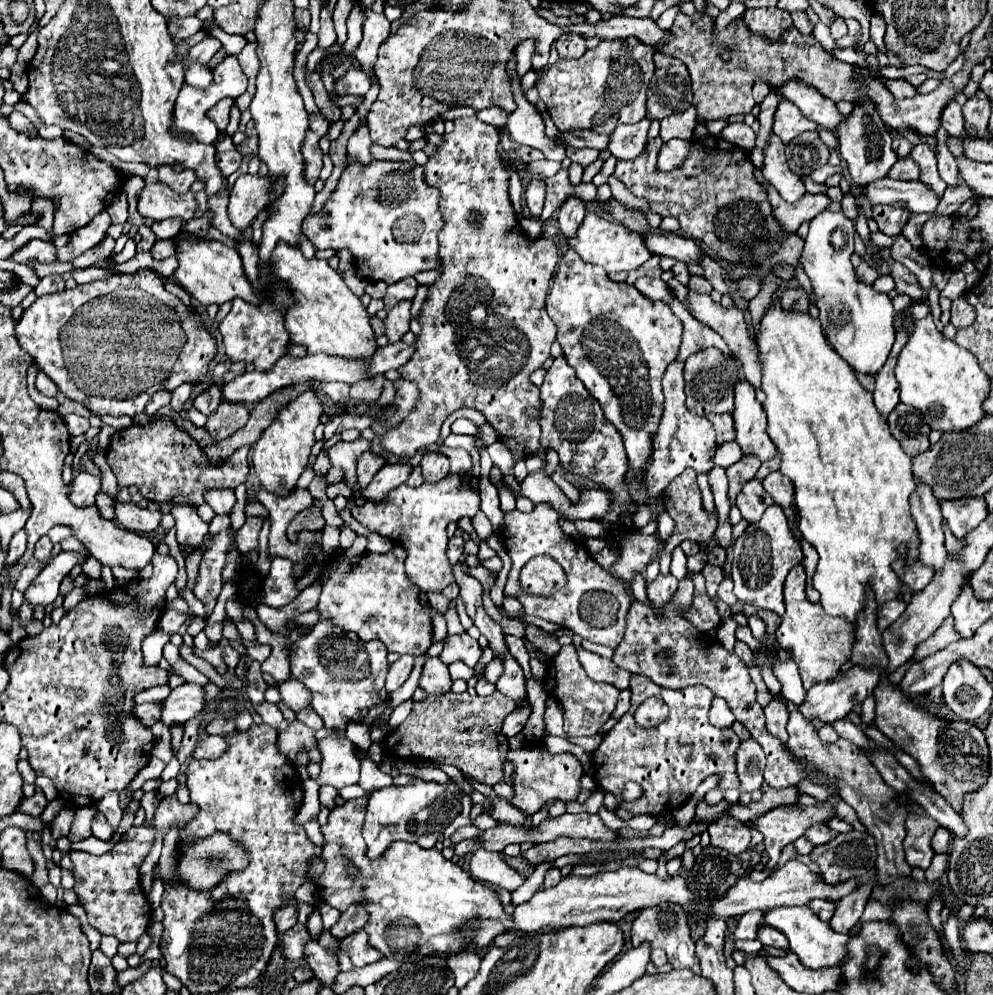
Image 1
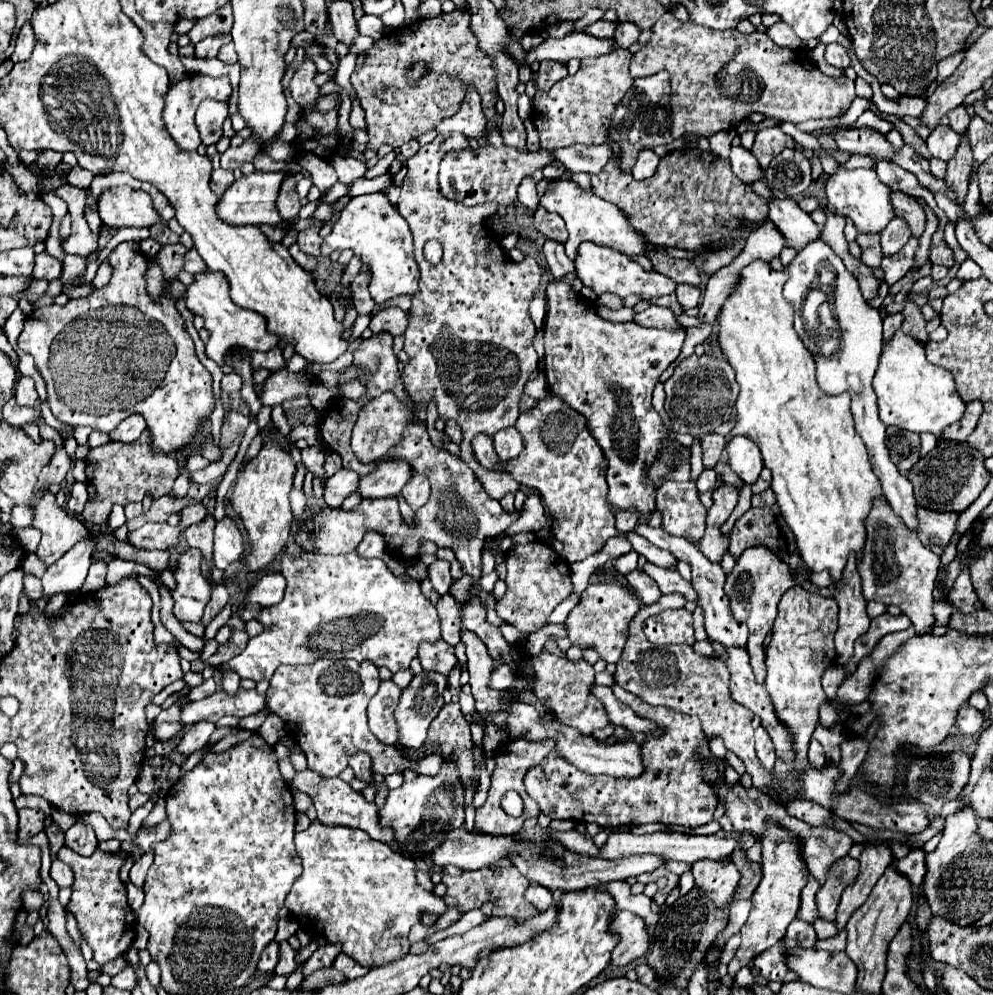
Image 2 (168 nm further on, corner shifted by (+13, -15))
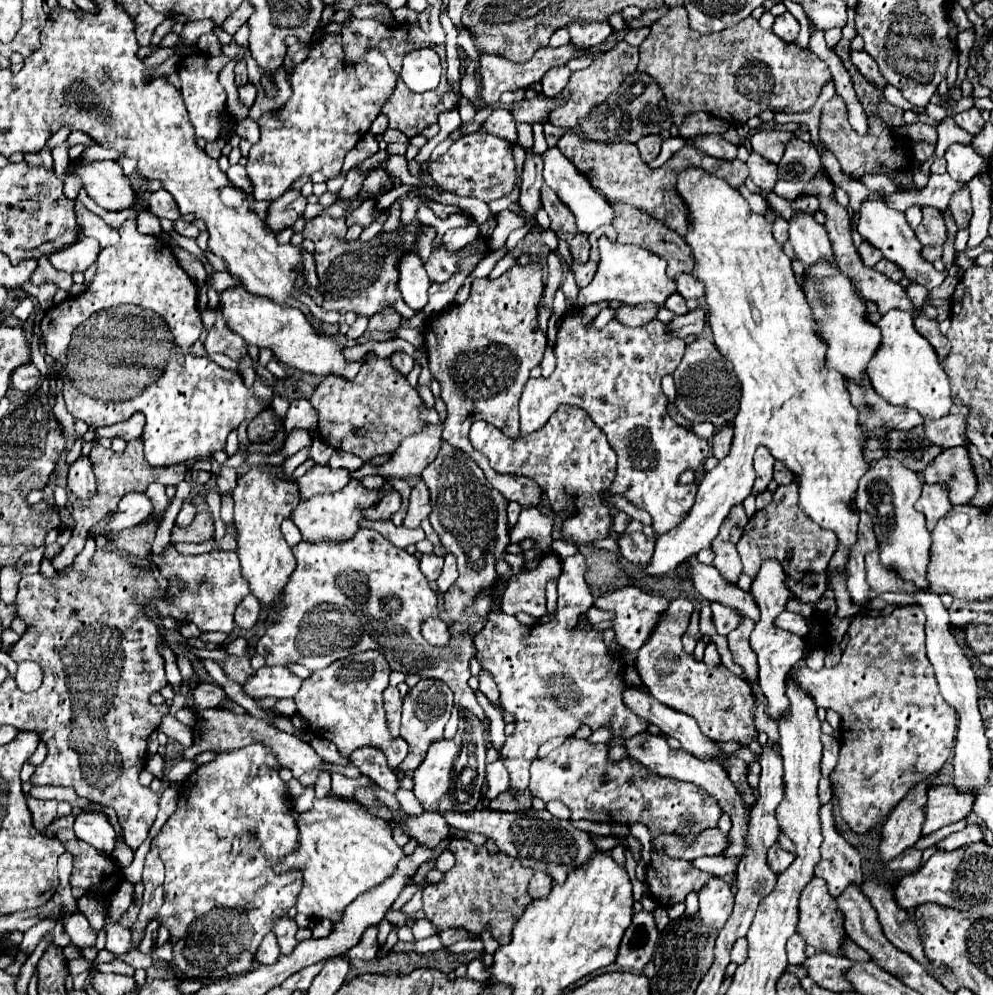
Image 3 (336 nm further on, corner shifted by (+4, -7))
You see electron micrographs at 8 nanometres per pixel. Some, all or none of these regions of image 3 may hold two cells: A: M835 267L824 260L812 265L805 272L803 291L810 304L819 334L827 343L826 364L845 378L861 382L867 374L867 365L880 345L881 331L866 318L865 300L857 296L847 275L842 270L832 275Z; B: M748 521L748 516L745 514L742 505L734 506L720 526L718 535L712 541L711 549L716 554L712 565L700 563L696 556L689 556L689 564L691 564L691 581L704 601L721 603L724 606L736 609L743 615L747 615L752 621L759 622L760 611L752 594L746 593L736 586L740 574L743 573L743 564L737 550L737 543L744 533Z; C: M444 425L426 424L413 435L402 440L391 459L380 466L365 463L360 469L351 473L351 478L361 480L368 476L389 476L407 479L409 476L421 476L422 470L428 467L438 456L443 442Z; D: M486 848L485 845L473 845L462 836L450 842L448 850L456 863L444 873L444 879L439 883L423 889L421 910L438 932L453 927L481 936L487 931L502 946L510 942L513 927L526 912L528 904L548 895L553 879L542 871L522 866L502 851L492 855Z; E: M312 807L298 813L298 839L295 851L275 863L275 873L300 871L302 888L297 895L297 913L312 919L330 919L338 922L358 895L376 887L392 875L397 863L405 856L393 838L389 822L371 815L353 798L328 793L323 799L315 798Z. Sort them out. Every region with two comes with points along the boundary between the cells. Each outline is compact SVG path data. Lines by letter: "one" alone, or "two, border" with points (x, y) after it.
A: one
B: two, border (713, 564), (718, 573), (727, 582), (735, 586)
C: one
D: two, border (534, 871), (526, 887), (527, 892), (533, 898)
E: one

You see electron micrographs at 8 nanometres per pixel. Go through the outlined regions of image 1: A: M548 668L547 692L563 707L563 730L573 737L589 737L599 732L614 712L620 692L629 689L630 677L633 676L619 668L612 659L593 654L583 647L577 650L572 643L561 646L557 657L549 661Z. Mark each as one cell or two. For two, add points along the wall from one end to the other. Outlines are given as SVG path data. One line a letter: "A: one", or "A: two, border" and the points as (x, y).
A: two, border (577, 650), (578, 661), (589, 677), (598, 682), (610, 683), (620, 691)

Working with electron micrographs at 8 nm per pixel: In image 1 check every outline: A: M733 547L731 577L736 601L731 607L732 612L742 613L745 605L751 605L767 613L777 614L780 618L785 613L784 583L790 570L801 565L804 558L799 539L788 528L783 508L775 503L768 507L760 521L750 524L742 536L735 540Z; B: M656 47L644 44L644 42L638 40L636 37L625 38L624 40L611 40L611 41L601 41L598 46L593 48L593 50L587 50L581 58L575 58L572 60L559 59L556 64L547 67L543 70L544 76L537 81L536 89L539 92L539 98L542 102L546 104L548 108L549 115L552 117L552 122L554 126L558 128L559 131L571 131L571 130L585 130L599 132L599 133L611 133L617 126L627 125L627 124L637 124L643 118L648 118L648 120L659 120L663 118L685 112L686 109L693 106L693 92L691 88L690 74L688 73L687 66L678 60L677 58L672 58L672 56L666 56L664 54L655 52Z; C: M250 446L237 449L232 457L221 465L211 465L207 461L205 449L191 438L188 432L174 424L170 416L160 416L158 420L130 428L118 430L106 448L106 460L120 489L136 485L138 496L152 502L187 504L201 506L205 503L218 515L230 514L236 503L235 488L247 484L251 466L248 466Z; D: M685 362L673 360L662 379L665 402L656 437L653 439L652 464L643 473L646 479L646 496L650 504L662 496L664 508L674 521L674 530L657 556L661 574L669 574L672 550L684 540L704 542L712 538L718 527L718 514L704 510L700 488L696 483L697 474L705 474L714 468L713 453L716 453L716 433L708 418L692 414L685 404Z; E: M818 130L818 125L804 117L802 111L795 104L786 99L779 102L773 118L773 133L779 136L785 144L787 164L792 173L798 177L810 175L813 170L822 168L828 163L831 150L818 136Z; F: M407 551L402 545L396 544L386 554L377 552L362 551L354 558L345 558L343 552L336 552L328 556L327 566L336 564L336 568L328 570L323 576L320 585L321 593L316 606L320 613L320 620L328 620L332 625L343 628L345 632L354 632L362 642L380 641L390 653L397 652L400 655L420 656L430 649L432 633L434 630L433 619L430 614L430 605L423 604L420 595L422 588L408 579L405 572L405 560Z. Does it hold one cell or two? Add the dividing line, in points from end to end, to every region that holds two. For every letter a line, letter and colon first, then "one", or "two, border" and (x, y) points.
A: one
B: two, border (655, 52), (652, 56), (654, 70), (647, 83), (645, 92), (645, 117)
C: two, border (233, 490), (220, 487), (210, 488), (202, 495), (204, 503)
D: two, border (697, 473), (690, 467), (686, 467), (667, 485), (661, 492), (661, 495)
E: two, border (817, 131), (806, 130), (796, 135), (785, 145)
F: one

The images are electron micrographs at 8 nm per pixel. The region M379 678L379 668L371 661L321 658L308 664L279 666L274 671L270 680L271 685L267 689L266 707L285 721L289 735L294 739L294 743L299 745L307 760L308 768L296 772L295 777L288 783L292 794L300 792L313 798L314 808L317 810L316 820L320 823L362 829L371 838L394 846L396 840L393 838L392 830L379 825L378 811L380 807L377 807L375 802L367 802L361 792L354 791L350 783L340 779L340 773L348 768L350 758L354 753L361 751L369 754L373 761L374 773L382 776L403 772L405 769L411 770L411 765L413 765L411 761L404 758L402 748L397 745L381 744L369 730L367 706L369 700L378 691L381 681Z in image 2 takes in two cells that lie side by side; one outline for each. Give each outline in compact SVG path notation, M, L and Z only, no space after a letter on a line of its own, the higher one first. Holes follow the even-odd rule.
M321 658L308 664L279 666L274 671L271 685L267 689L266 707L285 721L289 735L305 754L309 770L320 778L340 778L340 773L348 768L350 758L361 751L371 757L374 773L386 776L403 772L405 769L411 770L413 763L404 758L402 748L381 744L369 730L367 706L378 691L381 681L379 678L379 668L371 661Z
M309 768L296 772L294 776L288 783L292 794L300 792L309 795L309 798L313 798L314 808L317 810L316 820L320 821L320 823L362 829L375 840L388 843L391 846L396 844L392 830L385 829L379 825L378 811L380 807L377 807L375 802L367 802L361 792L352 789L350 783L346 783L346 781L342 781L340 778L320 778L319 775L310 771Z

